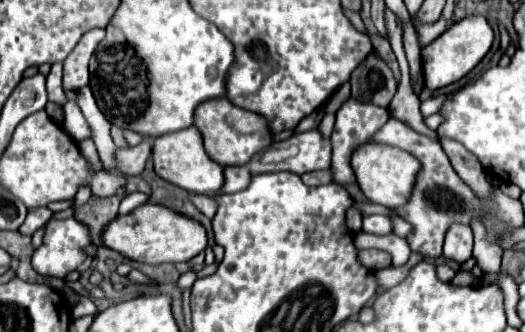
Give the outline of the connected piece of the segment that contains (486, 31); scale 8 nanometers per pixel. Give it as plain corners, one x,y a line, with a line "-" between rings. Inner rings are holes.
468,16
460,22
454,22
444,34
440,34
434,42
422,48
424,86
430,90
438,90
460,80
486,56
492,42
494,42
494,32
484,16

